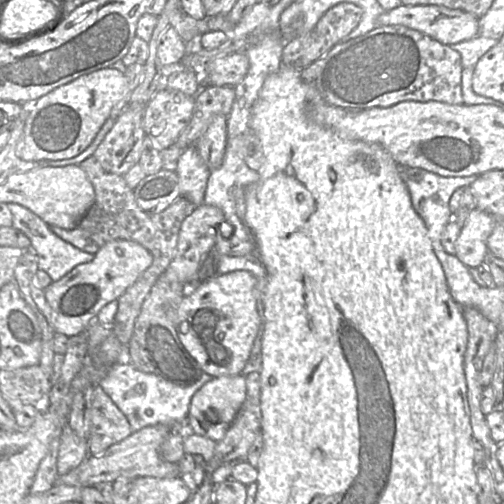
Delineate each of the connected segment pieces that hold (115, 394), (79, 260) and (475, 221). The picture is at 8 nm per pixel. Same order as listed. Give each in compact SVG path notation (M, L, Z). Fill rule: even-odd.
M122 361L113 364L98 380L105 393L127 417L133 432L144 427L162 424L171 430L188 430L188 412L194 394L205 384L209 376L203 373L191 386L181 387L152 373L138 370L133 364Z
M7 203L13 214L12 227L22 231L31 241L31 250L38 256L38 268L46 272L52 282L60 280L77 265L91 262L95 254L84 252L58 237L38 215L28 208L17 204Z
M472 210L455 242L455 256L468 268L479 267L488 253L486 241L493 228L494 220L489 214Z

